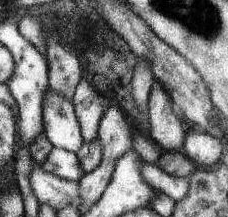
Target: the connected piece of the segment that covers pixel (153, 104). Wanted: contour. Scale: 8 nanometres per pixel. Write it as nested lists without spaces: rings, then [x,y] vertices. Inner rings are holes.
[[[153,82],[149,91],[147,115],[148,137],[161,151],[181,151],[185,125],[180,120],[166,89]]]

